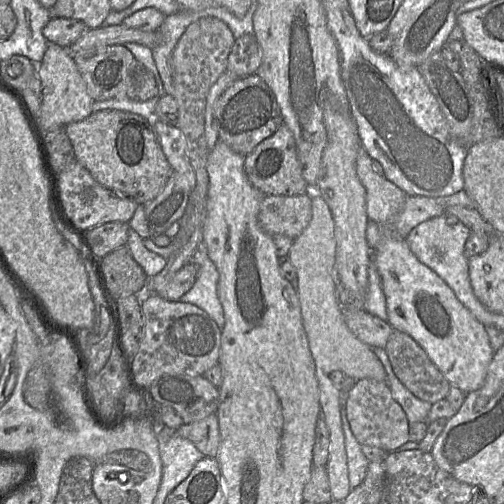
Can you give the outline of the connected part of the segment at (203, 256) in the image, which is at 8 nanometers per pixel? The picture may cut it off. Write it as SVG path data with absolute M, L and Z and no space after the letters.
M202 231L202 247L193 255L192 261L197 266L196 280L191 289L186 292L179 301L193 304L215 321L220 330L225 324L224 312L217 295L217 283L219 274L214 263L209 259L203 247L203 231Z

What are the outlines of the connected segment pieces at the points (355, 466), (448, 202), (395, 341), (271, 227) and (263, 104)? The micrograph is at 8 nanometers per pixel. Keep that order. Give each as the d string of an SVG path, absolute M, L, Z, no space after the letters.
M340 397L340 415L342 419L342 429L344 433L344 444L347 456L347 468L348 468L348 478L349 478L349 485L351 490L354 490L358 487L365 479L367 475L367 469L369 465L368 458L363 454L361 449L361 444L357 441L353 432L351 430L350 424L346 418L345 414L345 407L341 407L341 397Z
M464 190L436 198L407 196L403 209L392 223L392 231L406 238L414 227L426 220L444 215L447 207L455 205L473 205L473 203Z
M394 329L385 346L392 369L401 383L417 398L434 404L444 399L451 384L429 359L426 352L408 334Z
M308 194L264 196L258 213L258 223L272 237L285 235L295 240L308 226L311 216L312 202Z
M257 75L239 77L217 99L213 111L213 124L218 141L234 152L246 156L282 126L283 117L270 87Z

